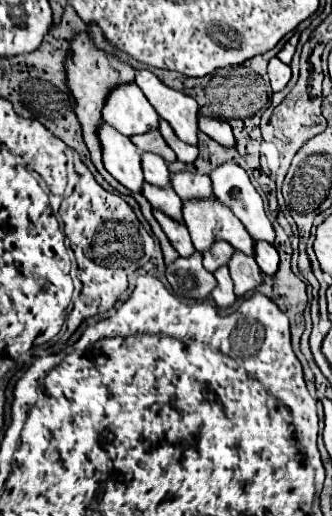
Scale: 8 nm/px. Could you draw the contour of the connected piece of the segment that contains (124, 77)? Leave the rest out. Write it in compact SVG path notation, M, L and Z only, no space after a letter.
M79 33L71 39L71 47L65 55L65 73L67 73L67 87L75 99L75 115L81 123L81 129L83 129L83 141L91 153L91 161L93 165L97 167L97 171L103 175L103 179L115 187L119 193L127 193L127 187L123 187L119 181L115 181L103 167L103 161L101 161L101 147L99 147L99 141L97 141L97 125L99 125L99 119L101 119L101 109L103 109L103 103L105 103L105 97L107 93L111 91L111 87L119 85L119 83L129 83L135 79L135 69L121 61L119 57L115 55L107 55L105 51L97 49L93 45L93 39L89 33Z

